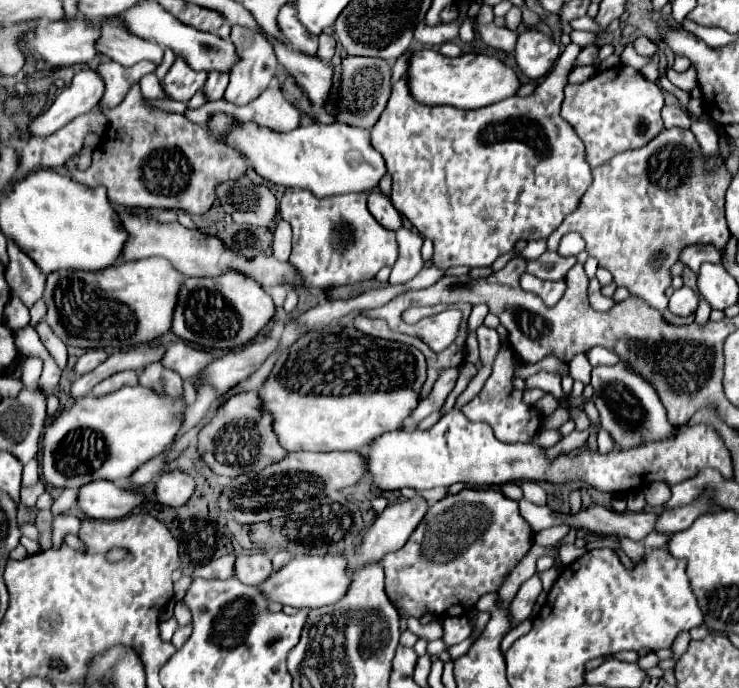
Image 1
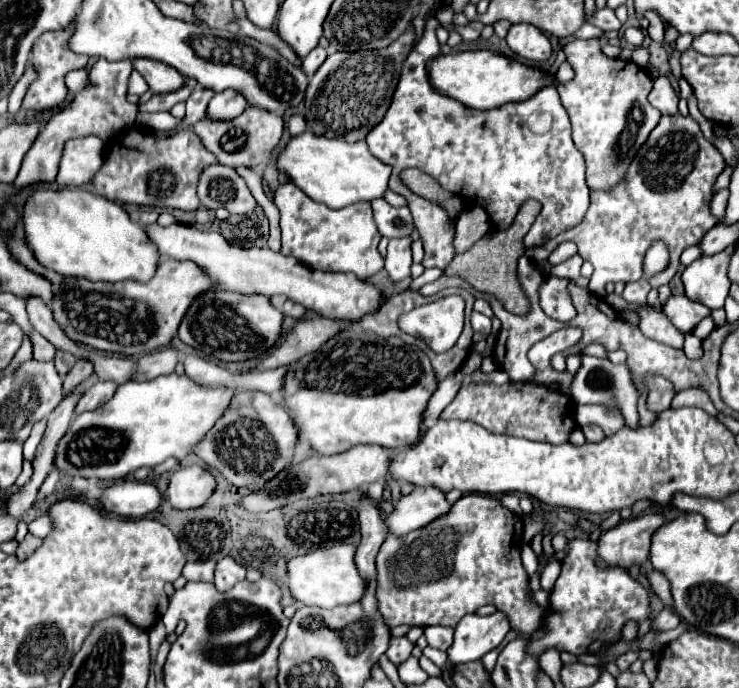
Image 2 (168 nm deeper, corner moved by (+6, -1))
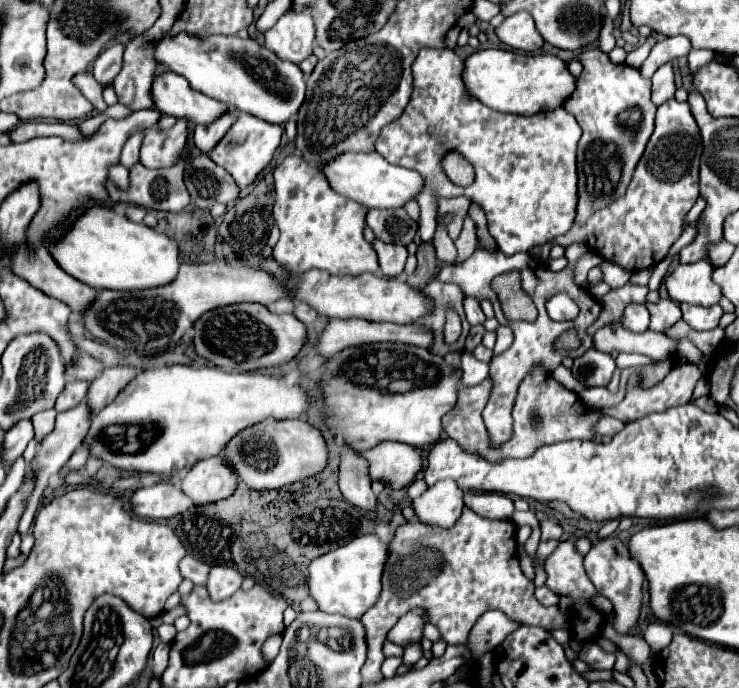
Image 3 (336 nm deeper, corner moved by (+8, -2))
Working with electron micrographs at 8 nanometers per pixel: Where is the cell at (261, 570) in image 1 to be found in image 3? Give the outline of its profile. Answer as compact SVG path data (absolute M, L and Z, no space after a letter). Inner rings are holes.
M213 566L205 588L213 600L223 600L223 598L229 598L233 592L237 592L241 588L241 582L243 582L243 576L239 574L237 568Z

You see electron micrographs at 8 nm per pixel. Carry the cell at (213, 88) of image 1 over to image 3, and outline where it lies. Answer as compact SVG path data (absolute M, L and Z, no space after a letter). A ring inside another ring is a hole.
M177 120L177 124L163 134L157 134L157 126L147 128L141 146L141 164L155 170L171 168L187 148L187 134L189 124L185 120Z

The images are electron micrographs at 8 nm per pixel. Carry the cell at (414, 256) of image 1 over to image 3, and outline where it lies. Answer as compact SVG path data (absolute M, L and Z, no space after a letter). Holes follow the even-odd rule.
M381 240L373 242L373 248L379 258L379 268L385 276L399 276L407 262L407 248L401 244L385 244Z

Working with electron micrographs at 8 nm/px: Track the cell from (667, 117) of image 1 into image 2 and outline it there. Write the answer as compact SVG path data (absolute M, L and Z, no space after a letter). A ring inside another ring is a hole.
M659 77L653 85L653 91L649 93L649 103L655 109L659 109L663 115L677 115L679 113L677 101L679 101L679 97L675 95L667 77Z

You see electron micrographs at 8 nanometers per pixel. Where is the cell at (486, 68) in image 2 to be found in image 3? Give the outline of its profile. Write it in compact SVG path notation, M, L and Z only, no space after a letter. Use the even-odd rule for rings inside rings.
M479 50L479 52L473 52L465 60L463 80L471 96L475 96L477 100L483 100L485 106L499 110L499 112L521 114L521 116L527 116L527 114L533 116L545 110L555 110L563 106L563 100L567 100L571 92L575 92L575 78L567 70L567 62L563 62L559 56L553 56L553 54L521 54L513 50Z

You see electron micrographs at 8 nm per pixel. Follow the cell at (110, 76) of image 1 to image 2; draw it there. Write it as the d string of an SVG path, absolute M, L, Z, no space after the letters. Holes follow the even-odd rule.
M97 59L95 65L89 69L89 81L83 87L83 91L75 93L73 101L65 105L63 109L57 111L45 123L41 129L39 137L35 139L33 147L27 151L21 171L15 179L17 187L39 183L39 181L53 181L57 177L57 167L59 159L65 147L65 141L73 137L85 137L85 135L97 135L103 141L119 133L123 127L129 127L135 123L137 117L137 105L127 103L127 87L129 87L129 75L133 67L129 61L107 61L107 59Z

